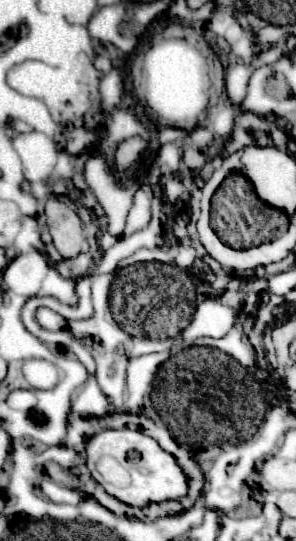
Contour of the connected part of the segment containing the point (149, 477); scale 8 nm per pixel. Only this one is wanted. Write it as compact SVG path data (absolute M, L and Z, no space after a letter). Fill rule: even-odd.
M120 428L120 430L102 430L98 434L94 434L88 442L86 442L86 466L92 474L92 478L114 498L122 500L124 504L130 506L146 506L148 502L162 502L162 500L178 500L180 496L184 496L188 492L188 484L186 484L186 476L180 470L180 466L176 464L174 456L164 452L158 442L150 436L144 436L138 430L130 430L130 428ZM132 454L140 454L140 458L132 458Z

